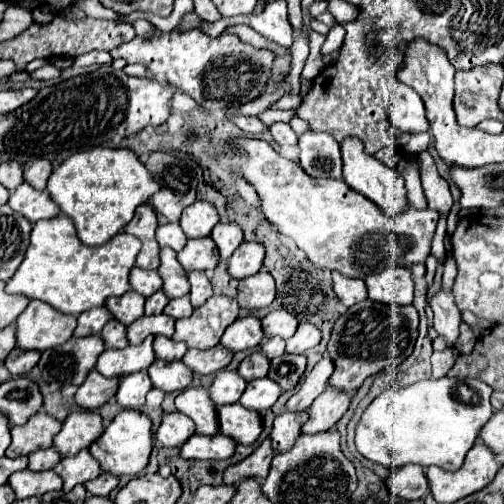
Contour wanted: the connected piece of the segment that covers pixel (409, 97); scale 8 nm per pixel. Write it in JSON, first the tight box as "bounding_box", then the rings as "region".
{"bounding_box":[388,81,428,131],"region":[[[394,81],[394,87],[390,87],[392,99],[388,107],[388,115],[394,127],[400,131],[428,131],[428,119],[424,113],[424,103],[416,95],[416,91],[402,81]]]}

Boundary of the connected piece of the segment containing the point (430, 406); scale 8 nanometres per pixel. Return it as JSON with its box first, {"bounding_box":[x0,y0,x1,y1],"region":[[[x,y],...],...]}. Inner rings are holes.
{"bounding_box":[356,377,494,471],"region":[[[442,377],[442,379],[424,379],[400,389],[390,387],[382,395],[378,395],[362,413],[362,419],[356,427],[356,449],[366,459],[384,465],[390,471],[408,463],[418,463],[422,467],[438,465],[446,471],[456,471],[462,467],[464,457],[478,439],[480,429],[488,423],[488,419],[494,413],[490,405],[490,395],[492,389],[480,379]]]}

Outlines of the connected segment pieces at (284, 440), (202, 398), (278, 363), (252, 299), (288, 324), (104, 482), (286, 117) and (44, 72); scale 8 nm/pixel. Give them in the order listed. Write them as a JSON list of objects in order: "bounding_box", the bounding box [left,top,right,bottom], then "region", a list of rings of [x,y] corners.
[{"bounding_box":[272,411,308,451],"region":[[[284,411],[274,419],[274,429],[272,429],[272,447],[274,451],[288,451],[296,437],[300,435],[302,423],[308,419],[308,411],[304,413],[288,413]]]},{"bounding_box":[176,387,218,435],"region":[[[190,387],[176,397],[176,409],[188,415],[196,423],[196,433],[216,435],[218,433],[218,415],[216,407],[204,387]]]},{"bounding_box":[268,355,306,391],"region":[[[280,355],[270,361],[268,377],[280,385],[282,391],[294,389],[306,369],[306,357],[304,355]]]},{"bounding_box":[236,271,274,311],"region":[[[258,271],[256,275],[240,281],[236,301],[240,307],[256,311],[260,307],[268,307],[274,301],[274,295],[274,277],[268,271]]]},{"bounding_box":[262,311,298,339],"region":[[[272,311],[262,319],[262,329],[266,335],[278,335],[282,339],[288,339],[294,335],[298,327],[298,319],[290,315],[288,311]]]},{"bounding_box":[84,473,118,497],"region":[[[100,473],[96,479],[88,481],[84,487],[90,495],[100,495],[100,497],[108,497],[108,493],[118,485],[118,477],[114,477],[112,473]]]},{"bounding_box":[258,109,296,125],"region":[[[288,109],[288,111],[264,111],[264,113],[260,113],[258,117],[266,123],[266,125],[272,125],[272,123],[276,123],[276,121],[290,121],[292,117],[296,115],[296,109]]]},{"bounding_box":[32,65,62,80],"region":[[[44,65],[44,67],[40,67],[40,69],[36,69],[34,73],[32,73],[32,77],[38,80],[49,80],[54,79],[54,77],[58,77],[62,71],[58,69],[58,67],[54,67],[54,65]]]}]

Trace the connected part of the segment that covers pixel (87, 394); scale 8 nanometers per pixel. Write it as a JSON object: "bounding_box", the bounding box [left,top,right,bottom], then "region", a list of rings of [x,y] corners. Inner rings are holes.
{"bounding_box":[74,369,118,409],"region":[[[96,369],[88,373],[84,383],[78,387],[74,401],[84,409],[96,409],[114,397],[118,389],[118,379],[106,379]]]}

